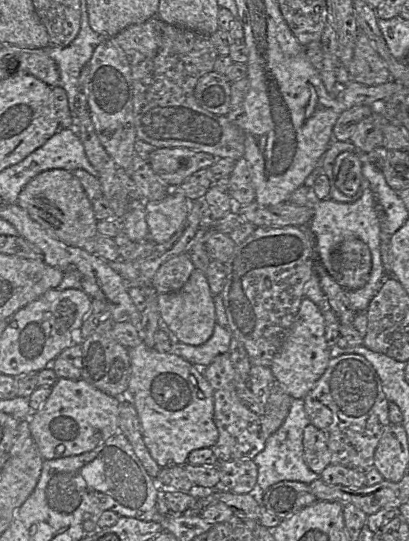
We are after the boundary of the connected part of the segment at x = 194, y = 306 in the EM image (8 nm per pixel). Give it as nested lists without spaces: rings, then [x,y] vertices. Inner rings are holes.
[[[195,269],[179,291],[157,295],[160,317],[179,342],[200,346],[210,339],[217,324],[213,297],[204,272]]]

